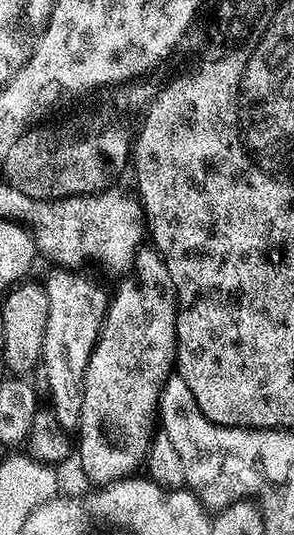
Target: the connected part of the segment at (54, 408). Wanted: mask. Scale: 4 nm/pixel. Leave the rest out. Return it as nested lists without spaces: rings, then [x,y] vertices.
[[[54,269],[44,279],[48,297],[48,321],[44,329],[40,371],[46,374],[46,387],[50,390],[49,410],[55,422],[63,429],[77,428],[82,404],[82,382],[88,361],[94,352],[102,320],[106,318],[108,295],[74,269]]]

